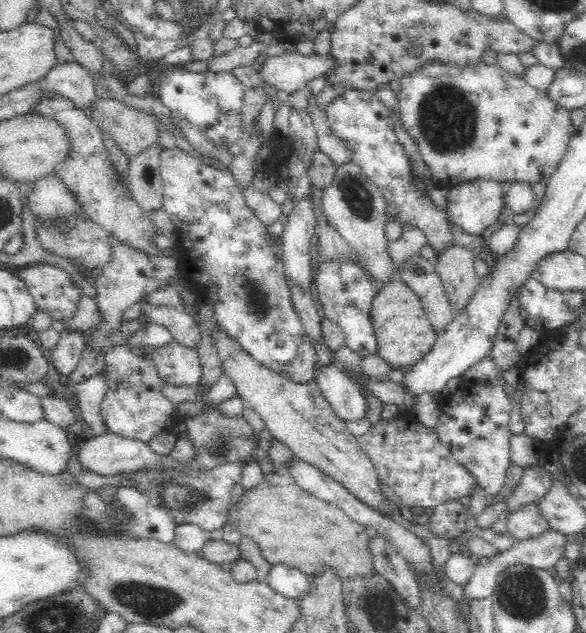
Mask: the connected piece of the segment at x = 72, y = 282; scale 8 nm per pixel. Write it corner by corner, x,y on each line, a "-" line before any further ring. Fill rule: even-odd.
38,261
38,263
18,266
16,274
25,283
30,294
32,294
38,309
44,315
48,315
50,321
62,321
62,323
69,323
69,326
72,326
74,315
78,311
78,305
80,305
84,293
70,271
66,271
58,263

